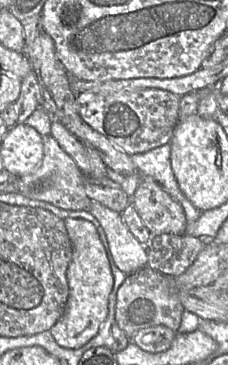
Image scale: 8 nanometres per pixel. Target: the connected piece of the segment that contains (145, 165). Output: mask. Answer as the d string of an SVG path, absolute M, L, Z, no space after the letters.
M167 143L147 152L131 155L130 159L141 175L153 178L175 201L180 203L187 223L195 222L201 211L193 206L180 190L171 167L170 154L170 144Z

